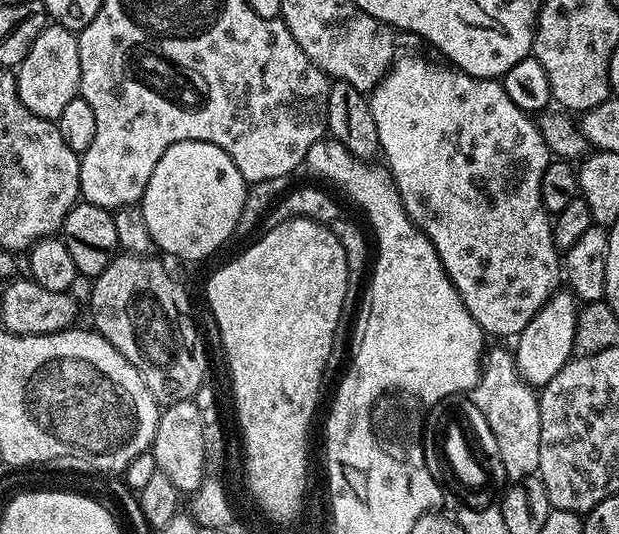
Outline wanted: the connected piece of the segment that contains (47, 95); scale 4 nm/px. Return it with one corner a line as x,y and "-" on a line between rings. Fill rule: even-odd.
56,23
46,25
45,30
31,43
31,51
27,51
27,59
16,66
17,94
35,115
56,123
59,115
67,108
67,103
75,99
81,92
81,68
79,67
79,43
77,33
65,29

